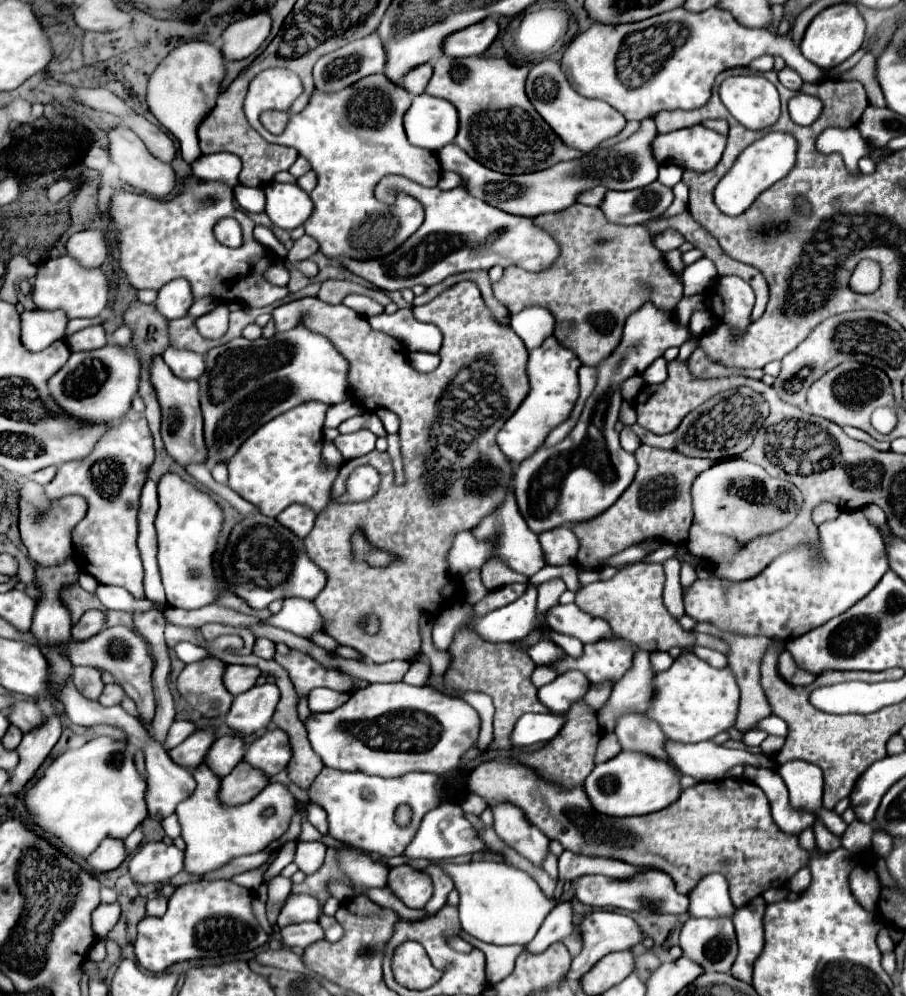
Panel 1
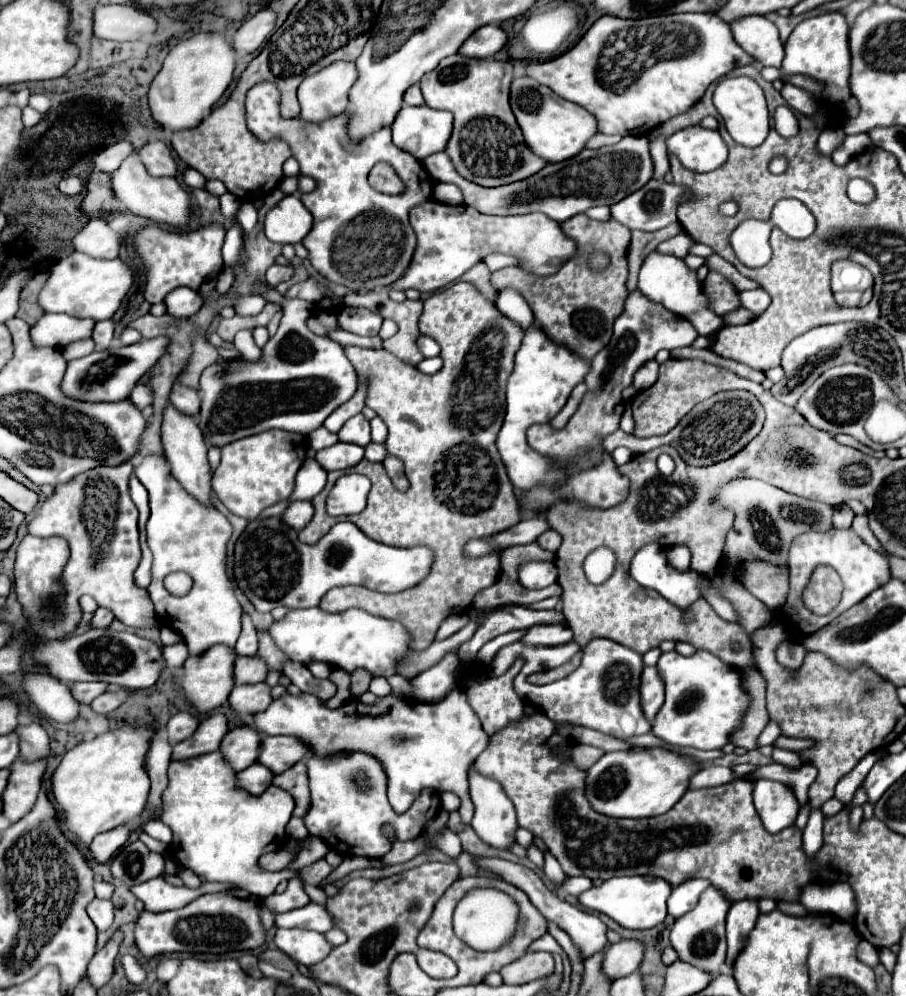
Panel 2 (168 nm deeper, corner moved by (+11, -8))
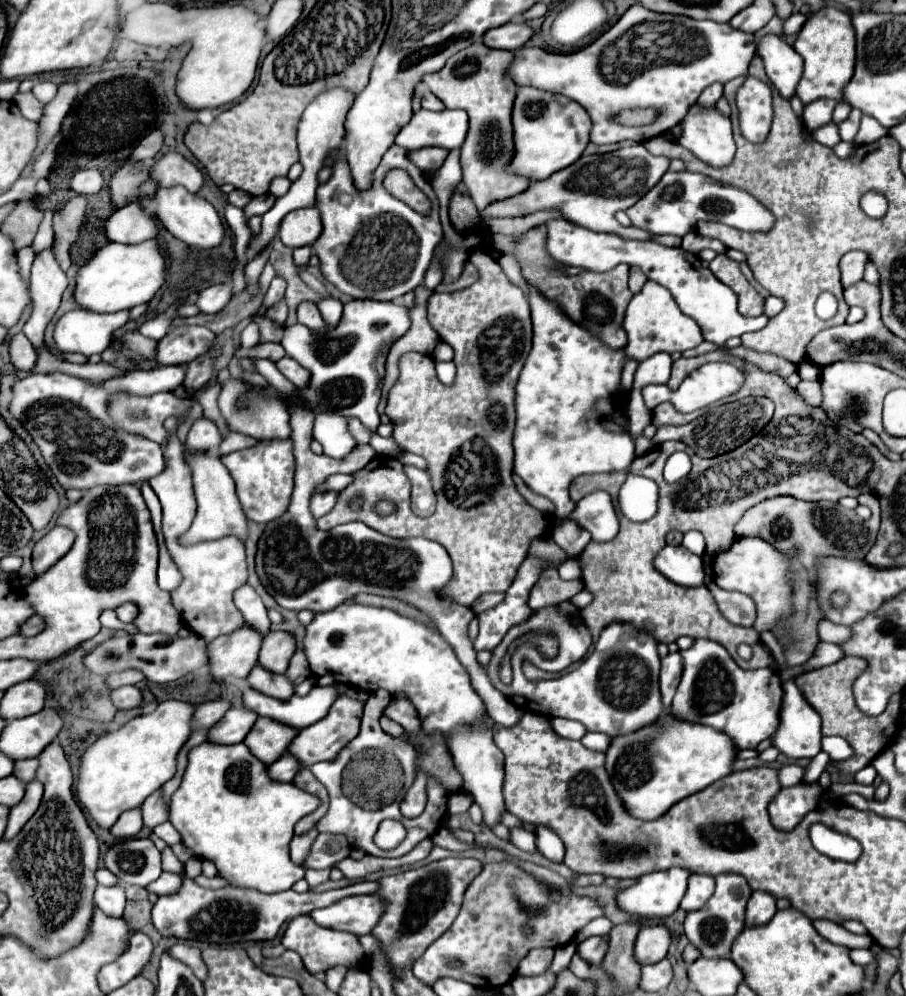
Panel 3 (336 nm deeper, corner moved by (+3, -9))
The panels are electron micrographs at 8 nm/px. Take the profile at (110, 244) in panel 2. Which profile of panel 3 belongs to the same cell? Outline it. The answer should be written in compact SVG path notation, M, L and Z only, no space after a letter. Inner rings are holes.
M138 200L116 210L106 222L108 240L120 244L138 244L158 236L156 218L142 208Z

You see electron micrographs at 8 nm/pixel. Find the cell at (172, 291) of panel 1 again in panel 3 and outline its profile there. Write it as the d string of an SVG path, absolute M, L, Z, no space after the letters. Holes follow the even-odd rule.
M216 284L198 292L196 306L206 314L214 314L220 312L230 302L230 298L232 298L232 284Z

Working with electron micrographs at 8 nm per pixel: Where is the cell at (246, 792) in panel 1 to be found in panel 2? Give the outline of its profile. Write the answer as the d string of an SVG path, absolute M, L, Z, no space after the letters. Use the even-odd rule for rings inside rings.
M250 765L248 769L236 773L236 787L250 793L250 795L260 795L268 789L270 781L272 781L272 773L264 767L264 765Z

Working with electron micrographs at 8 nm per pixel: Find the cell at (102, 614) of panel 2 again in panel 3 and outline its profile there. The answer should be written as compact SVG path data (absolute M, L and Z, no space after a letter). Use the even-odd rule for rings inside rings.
M132 602L122 604L122 606L116 610L116 614L118 614L118 618L120 618L122 622L134 622L134 618L136 618L136 614L138 614L138 606L132 604Z

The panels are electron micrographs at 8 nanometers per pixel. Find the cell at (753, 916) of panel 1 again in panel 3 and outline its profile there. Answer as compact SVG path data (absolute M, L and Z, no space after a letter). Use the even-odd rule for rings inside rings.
M752 892L746 906L746 926L766 924L776 914L776 898L770 892Z

